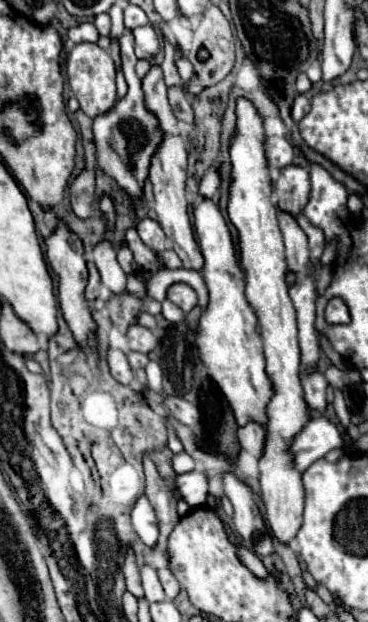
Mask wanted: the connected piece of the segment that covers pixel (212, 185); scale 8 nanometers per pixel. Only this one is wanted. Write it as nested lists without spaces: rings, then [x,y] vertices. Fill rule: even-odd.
[[[205,177],[201,183],[199,183],[199,195],[205,197],[205,199],[215,199],[219,195],[219,179],[211,179],[211,177]]]

